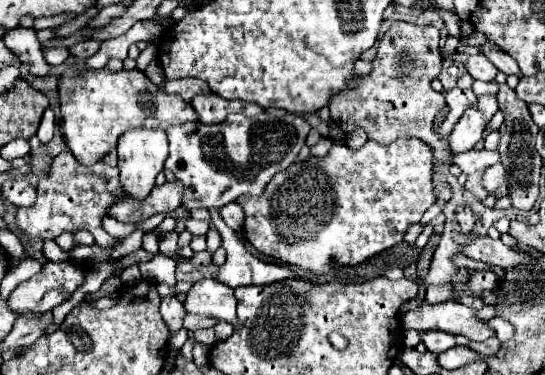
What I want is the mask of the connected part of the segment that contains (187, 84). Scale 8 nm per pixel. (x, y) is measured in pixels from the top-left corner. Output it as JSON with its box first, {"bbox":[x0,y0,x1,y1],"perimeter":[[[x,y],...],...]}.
{"bbox":[163,79,211,103],"perimeter":[[[175,79],[175,81],[165,81],[163,85],[165,93],[173,93],[179,95],[185,103],[191,103],[191,99],[199,93],[211,93],[209,85],[203,83],[201,79]]]}

